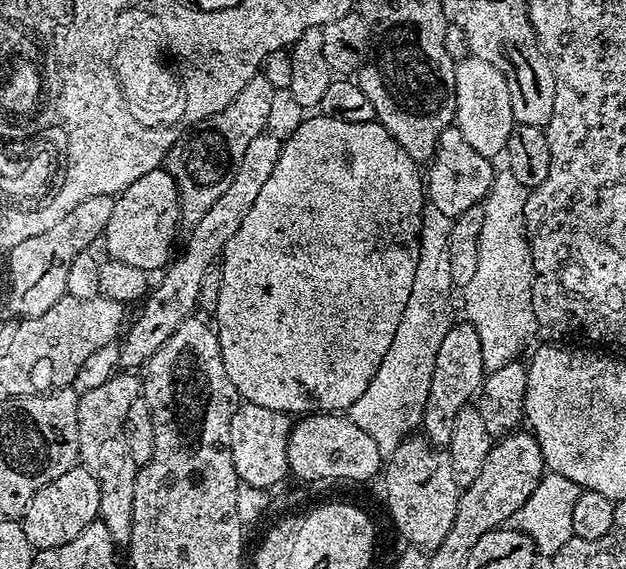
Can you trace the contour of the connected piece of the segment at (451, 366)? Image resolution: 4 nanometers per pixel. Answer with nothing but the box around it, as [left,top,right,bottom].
[422,322,485,445]

